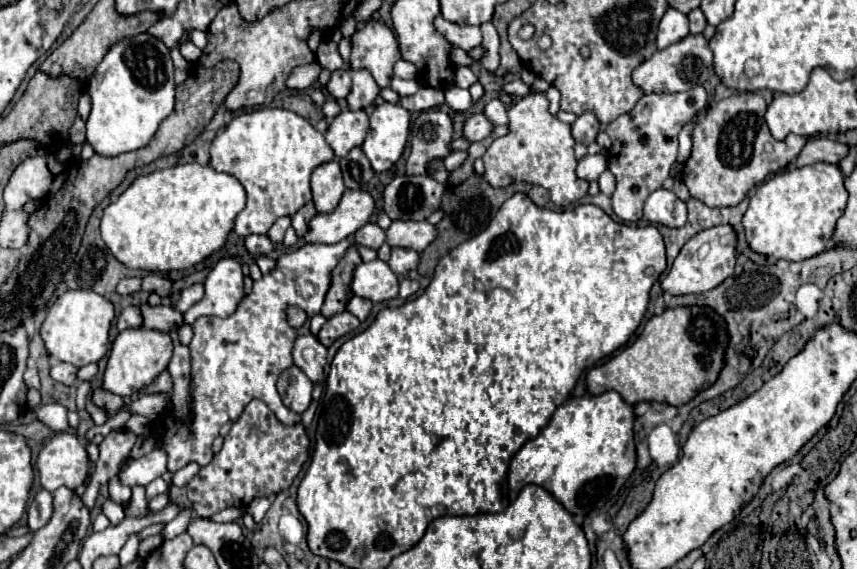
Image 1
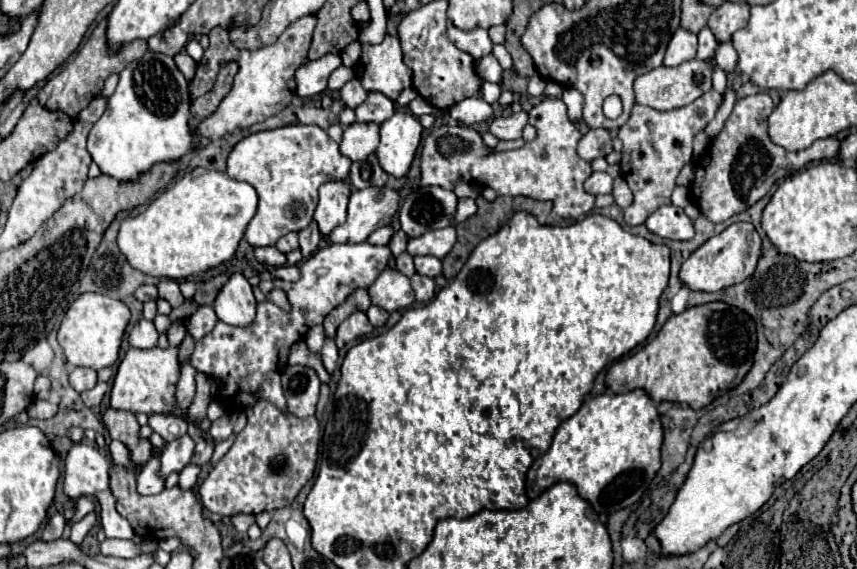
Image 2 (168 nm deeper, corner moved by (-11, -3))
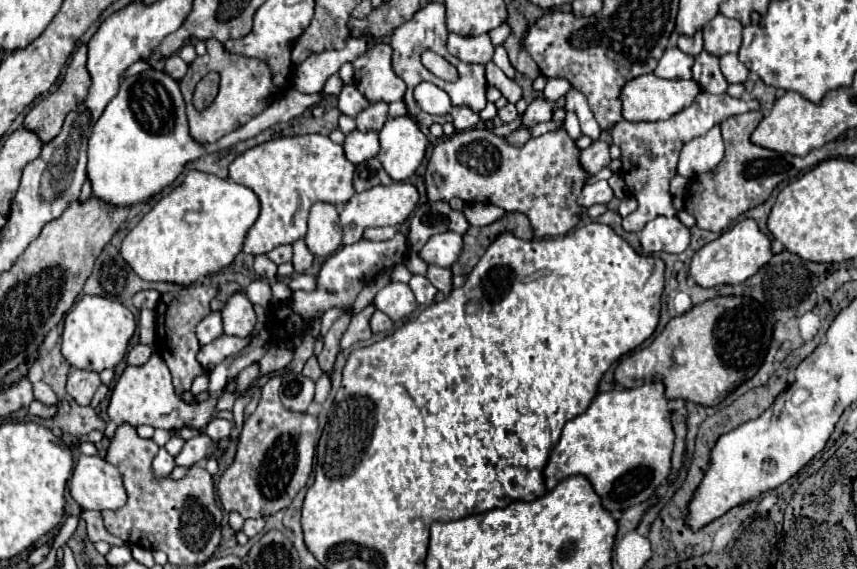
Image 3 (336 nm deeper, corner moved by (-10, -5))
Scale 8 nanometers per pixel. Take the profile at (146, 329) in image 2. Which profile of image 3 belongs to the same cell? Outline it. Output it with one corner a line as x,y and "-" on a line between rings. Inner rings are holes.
137,343
133,345
133,349
127,353
127,363
129,365
143,365
147,363
147,359
155,353
155,345
143,345
143,343

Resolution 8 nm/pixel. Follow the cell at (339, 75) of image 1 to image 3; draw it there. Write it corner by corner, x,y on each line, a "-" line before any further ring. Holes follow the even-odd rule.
345,85
339,93
339,111
349,115
349,117
357,117
365,107
369,105
369,101
359,93
359,89
355,85

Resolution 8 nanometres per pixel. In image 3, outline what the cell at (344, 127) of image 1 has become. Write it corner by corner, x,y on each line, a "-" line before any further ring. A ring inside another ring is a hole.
359,129
351,131
347,137
345,137
345,143
343,143
343,149
345,149
345,157
351,161
351,163
363,163
363,161
369,161
371,157
375,157
379,153
379,139
377,139
377,133
371,131
371,133
363,133

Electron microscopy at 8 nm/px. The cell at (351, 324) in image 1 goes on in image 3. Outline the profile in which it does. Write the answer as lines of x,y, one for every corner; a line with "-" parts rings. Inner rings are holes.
369,305
369,307
365,307
363,311
359,311
359,313
351,319
351,323
349,323
347,331
343,333
341,349
347,349
347,347
351,347
351,345
353,345
353,343
357,343
357,341
371,339
371,335
373,335
373,333
371,333
371,329
369,329
369,319
371,319
373,311
375,311
375,307
373,307
373,305

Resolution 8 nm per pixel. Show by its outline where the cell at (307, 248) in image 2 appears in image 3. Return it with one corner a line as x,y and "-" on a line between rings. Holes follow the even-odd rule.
303,239
295,241
295,245
293,245
293,259
291,261
293,261
297,273
303,273
303,271
307,271
311,267
313,253
307,249
307,245
305,245

